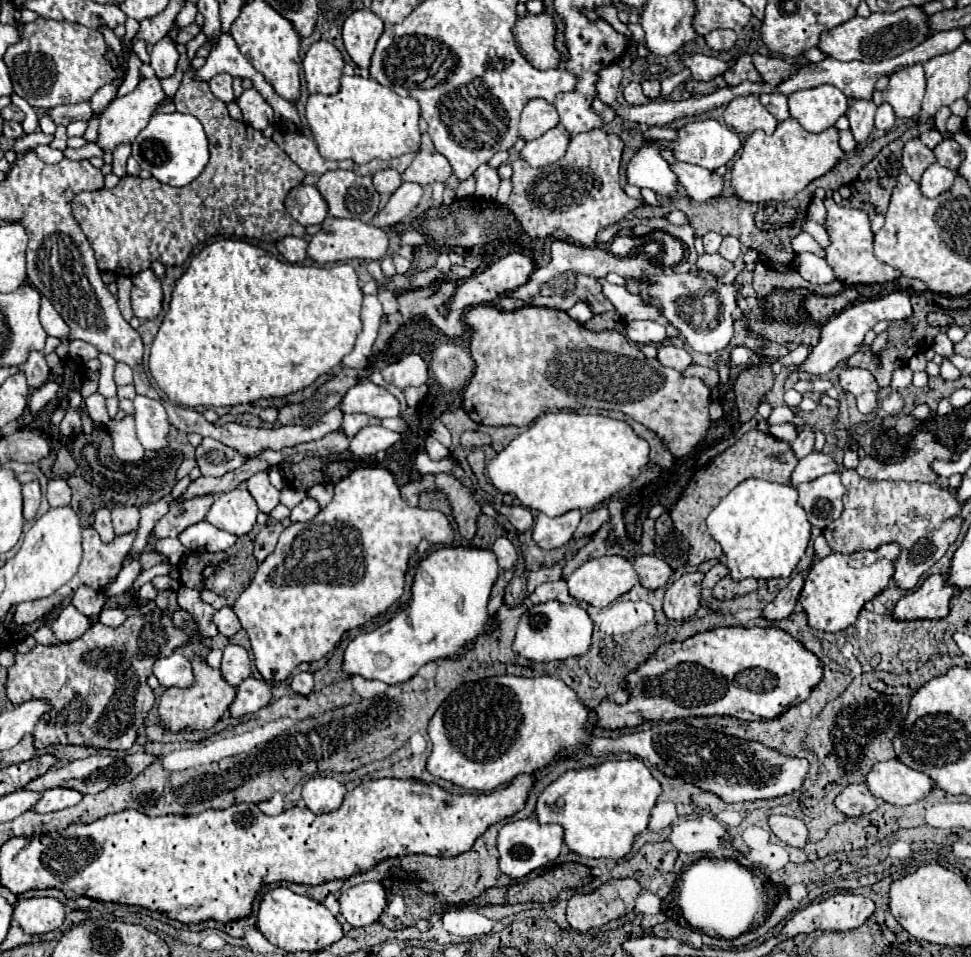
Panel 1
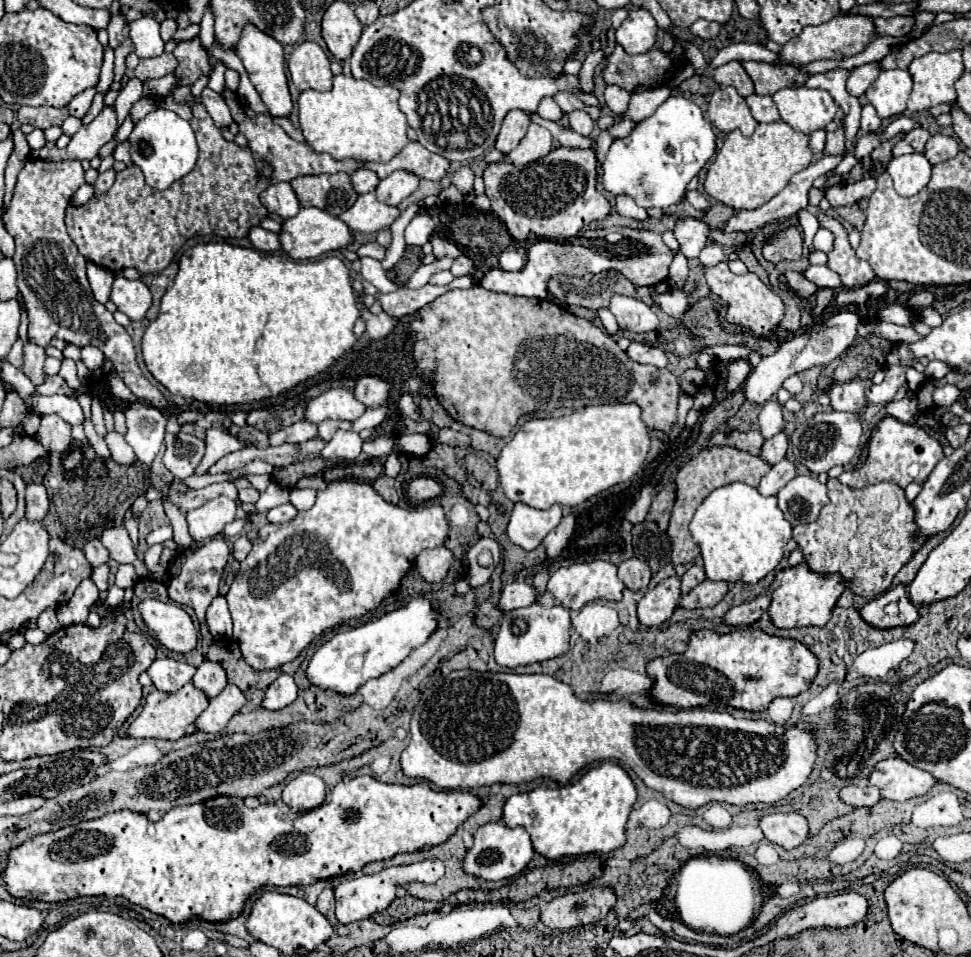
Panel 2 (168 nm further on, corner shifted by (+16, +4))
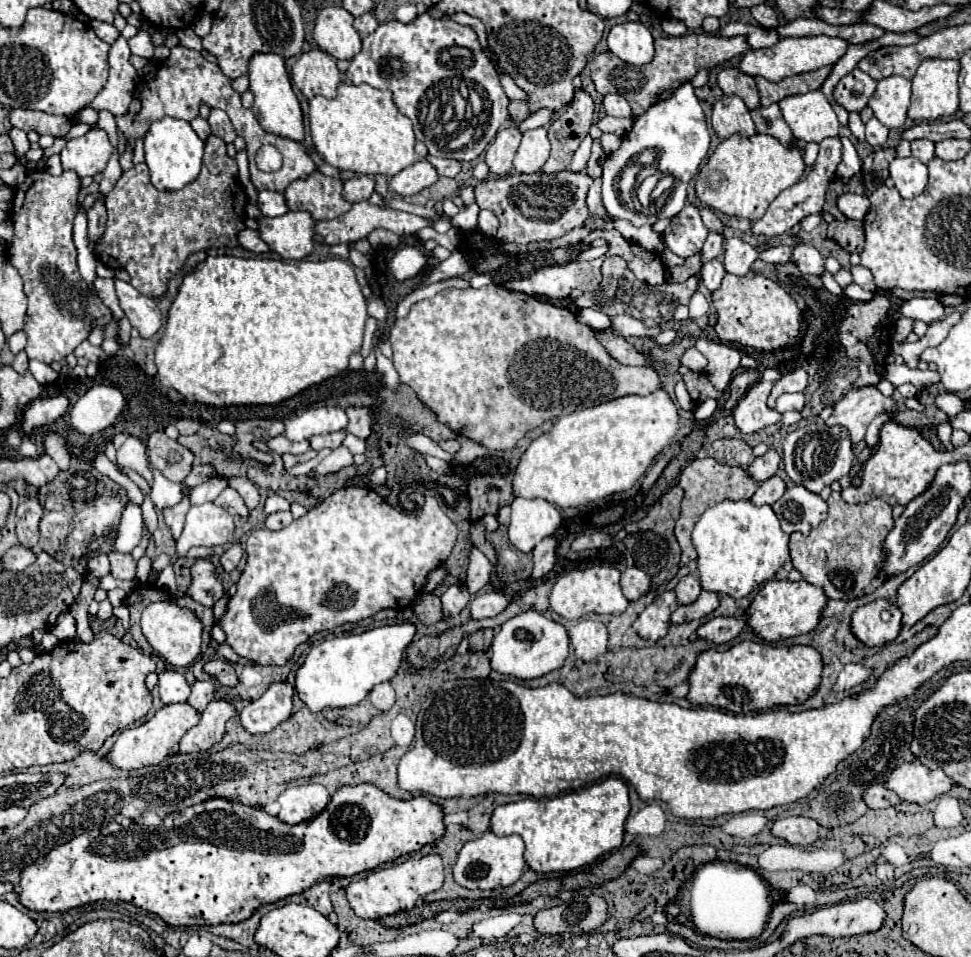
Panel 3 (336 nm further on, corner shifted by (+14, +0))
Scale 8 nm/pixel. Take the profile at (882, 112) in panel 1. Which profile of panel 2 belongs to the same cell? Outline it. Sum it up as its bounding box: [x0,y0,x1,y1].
[860,104,882,132]

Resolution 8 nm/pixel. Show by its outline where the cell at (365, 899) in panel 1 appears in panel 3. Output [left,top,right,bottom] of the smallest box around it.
[346,856,444,920]

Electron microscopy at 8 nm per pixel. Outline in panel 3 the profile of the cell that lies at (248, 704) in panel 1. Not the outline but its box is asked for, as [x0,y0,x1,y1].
[180,700,236,752]

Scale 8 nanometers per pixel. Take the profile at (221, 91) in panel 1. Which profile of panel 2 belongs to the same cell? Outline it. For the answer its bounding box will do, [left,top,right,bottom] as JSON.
[202,88,232,128]

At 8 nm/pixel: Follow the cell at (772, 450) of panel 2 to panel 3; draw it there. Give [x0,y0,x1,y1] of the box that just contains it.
[748,448,782,482]

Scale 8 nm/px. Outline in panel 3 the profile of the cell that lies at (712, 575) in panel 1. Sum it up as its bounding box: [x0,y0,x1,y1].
[676,574,702,604]

